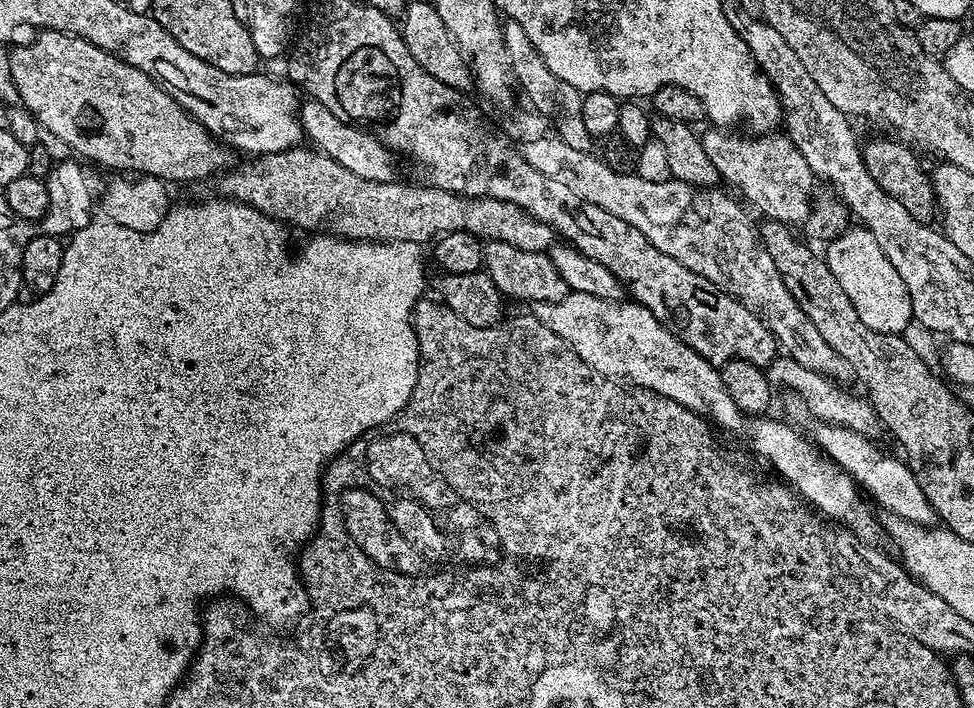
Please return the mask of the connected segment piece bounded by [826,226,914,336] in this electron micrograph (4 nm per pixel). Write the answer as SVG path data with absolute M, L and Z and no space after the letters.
M863 226L854 228L827 241L826 259L834 278L838 278L842 290L846 290L850 302L854 302L854 310L858 310L858 318L862 318L870 330L888 332L891 336L907 333L908 323L911 325L914 317L906 282L898 278L898 270L890 266L890 258L882 254L868 229Z

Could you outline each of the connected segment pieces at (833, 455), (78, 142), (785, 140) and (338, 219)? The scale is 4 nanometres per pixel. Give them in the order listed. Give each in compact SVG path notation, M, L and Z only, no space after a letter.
M813 419L811 425L811 443L816 445L828 460L843 472L847 472L865 493L868 491L885 508L885 513L915 524L932 526L937 523L937 514L930 506L926 494L922 494L918 478L914 478L903 459L895 460L892 456L886 456L872 445L873 441L869 437L844 428L841 424L827 424L825 420Z
M47 30L41 31L37 36L40 36L37 40L32 40L21 48L11 49L8 61L10 74L16 83L16 93L39 127L62 138L62 142L66 142L77 157L101 169L121 168L119 171L124 174L155 176L165 182L204 180L211 172L220 174L233 167L233 149L221 144L211 132L206 131L151 76L122 62L114 54L94 46L81 36Z
M712 126L709 129L702 136L706 158L714 162L721 181L733 184L741 192L739 195L758 211L765 212L763 215L769 220L789 226L803 225L807 221L814 203L813 197L810 198L814 177L810 166L806 166L806 158L802 158L792 139L776 130L748 137L739 136L736 130L724 126Z
M297 146L295 148L287 148L281 152L265 152L257 155L249 164L233 167L231 170L225 171L219 177L221 197L237 200L240 204L249 204L251 208L257 208L262 214L266 214L270 218L283 222L285 225L291 226L293 229L305 228L308 234L327 234L330 236L343 236L345 240L375 240L377 242L414 242L418 246L427 245L429 242L435 241L437 238L444 236L447 232L469 232L480 237L481 241L501 240L510 246L518 246L518 250L526 250L527 252L543 252L547 253L552 245L557 243L558 233L550 226L546 226L546 222L542 222L538 218L534 218L526 210L522 210L522 206L514 206L514 202L502 202L493 196L459 196L453 192L446 192L441 188L425 186L425 188L414 188L410 184L396 184L397 182L389 182L387 184L379 184L373 180L366 178L358 178L358 174L354 174L354 170L346 170L346 166L342 166L338 162L334 162L334 158L330 158L324 152L317 150L315 147Z

